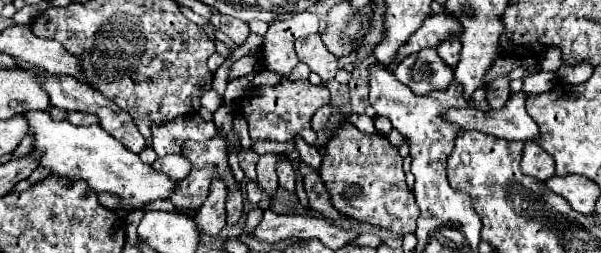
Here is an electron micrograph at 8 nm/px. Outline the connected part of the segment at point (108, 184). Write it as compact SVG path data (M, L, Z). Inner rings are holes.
M26 111L22 113L30 125L30 135L34 139L32 153L40 153L38 167L46 167L52 175L66 177L70 181L86 181L96 193L110 191L122 197L122 209L138 209L148 201L166 199L172 191L176 181L166 177L164 173L156 173L150 165L142 163L136 153L130 153L120 141L116 141L106 129L100 125L78 127L70 121L54 121L48 111Z

